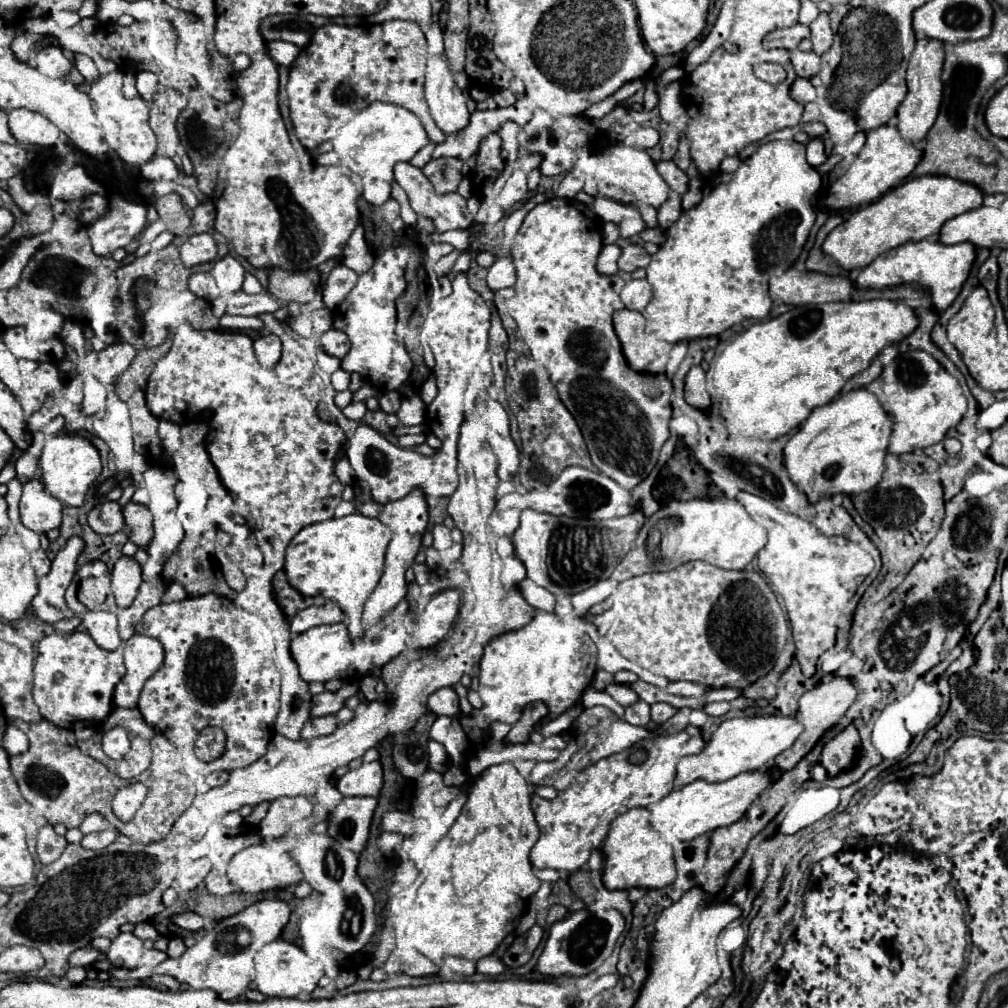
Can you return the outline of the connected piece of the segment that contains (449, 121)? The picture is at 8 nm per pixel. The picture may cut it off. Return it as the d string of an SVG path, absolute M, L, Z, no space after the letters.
M432 58L426 68L426 102L442 132L456 134L468 124L466 96L456 86L446 58Z

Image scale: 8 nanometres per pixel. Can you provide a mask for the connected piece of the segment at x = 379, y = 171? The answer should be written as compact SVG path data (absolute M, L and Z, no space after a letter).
M372 102L368 108L356 112L356 116L346 122L338 136L332 140L334 152L340 158L342 166L348 166L352 172L360 174L366 202L374 206L382 206L390 198L390 180L392 168L400 160L410 160L422 146L430 142L420 118L404 106L390 104L390 102Z

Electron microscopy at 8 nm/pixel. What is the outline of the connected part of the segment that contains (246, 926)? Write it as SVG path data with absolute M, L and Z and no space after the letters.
M276 898L256 902L238 914L222 918L180 958L164 960L154 968L154 972L174 976L178 982L184 982L190 988L210 988L222 1000L236 1000L248 990L248 984L256 978L254 970L256 952L264 944L280 936L282 928L288 924L288 918L290 918L290 906L286 902Z

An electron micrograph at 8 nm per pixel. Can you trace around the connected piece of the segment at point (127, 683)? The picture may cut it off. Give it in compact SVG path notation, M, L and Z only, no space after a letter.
M132 634L124 644L126 674L114 690L116 706L136 706L144 682L160 668L164 660L164 648L156 638L144 634Z

